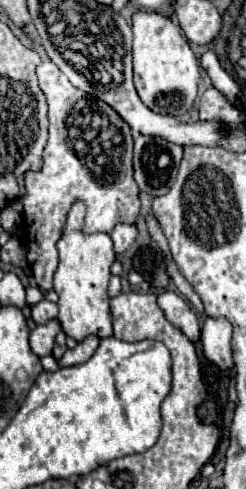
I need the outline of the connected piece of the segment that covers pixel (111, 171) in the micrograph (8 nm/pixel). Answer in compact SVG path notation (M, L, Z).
M41 63L37 67L39 87L43 89L49 105L49 139L43 151L43 167L41 171L29 171L25 173L25 195L21 197L23 203L23 215L25 215L25 249L27 259L33 269L35 281L41 287L41 291L53 289L53 273L57 269L57 247L55 243L61 237L63 225L67 221L67 211L73 201L83 199L87 205L85 215L85 233L111 233L113 225L117 221L129 221L135 223L139 217L139 187L133 181L133 167L131 167L131 153L133 153L133 137L129 125L103 101L97 97L73 87L69 79L61 73L61 69L53 63Z

